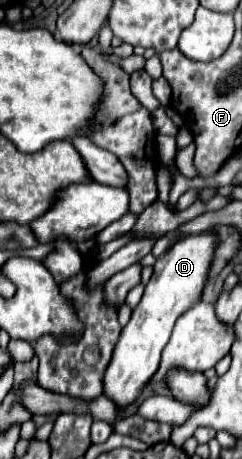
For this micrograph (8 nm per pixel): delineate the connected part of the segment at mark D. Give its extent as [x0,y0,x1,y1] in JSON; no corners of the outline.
[102,231,218,411]

